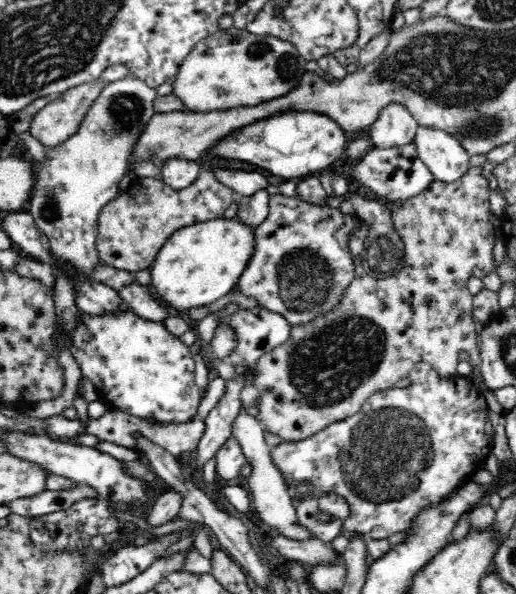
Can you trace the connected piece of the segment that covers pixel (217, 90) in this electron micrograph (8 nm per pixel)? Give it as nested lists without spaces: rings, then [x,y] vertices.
[[[246,27],[220,29],[203,38],[186,54],[174,83],[171,83],[171,95],[183,103],[184,112],[193,114],[256,108],[290,94],[308,72],[306,63],[291,42],[270,35],[252,34]]]

